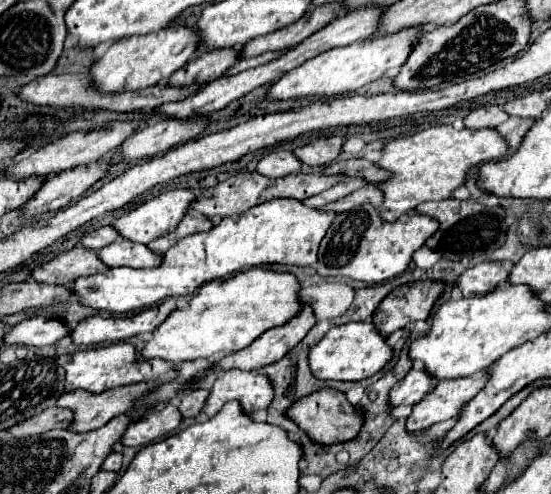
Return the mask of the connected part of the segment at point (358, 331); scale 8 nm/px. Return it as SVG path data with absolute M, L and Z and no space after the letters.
M347 322L331 328L323 340L311 348L309 366L321 380L363 380L383 370L391 358L393 348L387 344L387 338L377 332L373 322Z

